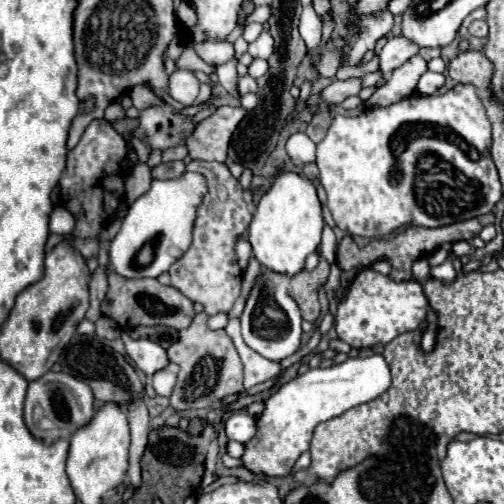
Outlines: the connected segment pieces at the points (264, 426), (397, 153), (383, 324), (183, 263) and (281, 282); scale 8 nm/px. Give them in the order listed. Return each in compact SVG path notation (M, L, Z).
M372 355L366 359L350 357L340 365L328 369L310 369L298 375L290 383L282 385L268 401L264 413L256 421L256 435L244 445L242 463L244 467L262 473L266 477L284 477L292 473L296 459L308 451L312 431L320 421L334 419L344 411L368 403L382 395L390 387L390 369L382 355Z
M458 83L454 89L450 89L444 95L412 95L408 99L402 99L400 103L394 103L392 107L370 107L366 109L360 117L342 117L336 115L332 119L332 125L326 133L326 137L318 143L318 155L316 155L316 165L320 169L320 183L326 189L326 207L330 209L336 225L342 231L348 231L350 235L362 235L362 237L380 237L386 233L392 233L398 227L404 225L422 225L422 227L442 227L442 225L452 225L458 221L474 219L480 215L486 215L494 209L494 205L502 199L502 187L498 179L498 171L492 163L490 157L490 147L492 147L492 125L488 121L486 109L482 105L482 99L478 97L474 85L462 85Z
M370 267L362 269L352 281L348 293L338 303L336 315L336 333L352 349L386 345L398 335L411 332L416 345L420 345L417 330L426 319L428 299L422 285L412 277L408 281L394 281L388 275L382 275Z
M190 161L186 167L190 173L200 173L206 177L208 191L202 203L196 209L194 233L210 233L202 239L192 239L190 249L170 267L172 287L176 287L182 295L186 295L194 303L202 303L204 307L232 307L240 295L240 267L234 253L234 237L232 233L244 233L250 225L252 213L244 201L244 191L240 183L230 175L226 165L220 163L200 163Z
M268 269L260 271L260 275L248 295L244 313L240 317L242 337L244 337L246 345L270 361L282 361L282 359L290 357L292 353L296 353L300 347L302 313L300 313L296 299L290 295L290 283L292 283L290 275L268 271Z

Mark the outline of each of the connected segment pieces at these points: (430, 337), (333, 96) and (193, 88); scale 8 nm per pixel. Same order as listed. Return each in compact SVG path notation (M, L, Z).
M428 311L428 321L430 321L430 325L422 337L422 347L430 351L434 347L434 337L436 337L436 315L432 311Z
M348 79L348 81L332 81L322 93L320 99L326 105L340 105L346 97L360 93L360 79Z
M176 69L170 77L170 95L182 105L192 105L198 95L198 85L200 81L194 77L192 71Z

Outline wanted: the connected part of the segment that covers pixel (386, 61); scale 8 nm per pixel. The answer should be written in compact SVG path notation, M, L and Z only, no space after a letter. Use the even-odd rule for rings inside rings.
M390 37L380 51L380 71L382 71L382 75L388 77L396 67L404 65L416 53L418 53L416 47L412 47L412 43L408 43L408 39Z

